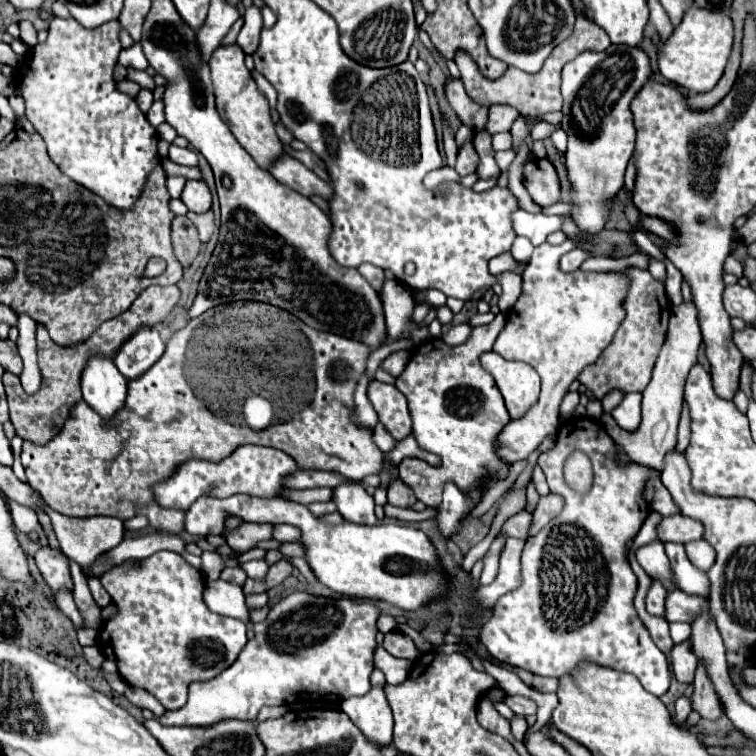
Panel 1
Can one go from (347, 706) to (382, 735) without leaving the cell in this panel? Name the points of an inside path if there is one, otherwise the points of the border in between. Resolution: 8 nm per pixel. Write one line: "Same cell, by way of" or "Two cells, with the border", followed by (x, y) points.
Same cell, by way of (360, 708)

